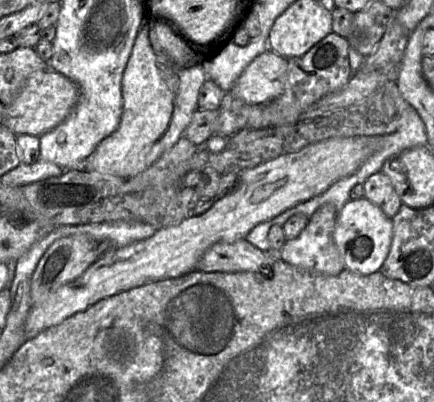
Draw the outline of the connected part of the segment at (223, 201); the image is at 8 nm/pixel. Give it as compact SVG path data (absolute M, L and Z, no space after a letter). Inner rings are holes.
M368 136L334 137L311 144L299 151L287 153L266 161L253 168L244 169L238 174L236 187L224 196L218 196L212 207L201 215L191 213L178 225L157 229L157 232L144 240L119 247L114 253L98 259L76 280L60 287L48 299L32 306L25 324L25 339L35 338L41 332L62 323L77 312L84 311L98 301L146 284L183 276L196 270L197 263L205 251L218 242L234 242L245 236L258 224L268 221L287 209L311 199L325 191L336 181L352 175L362 163L382 147L382 140Z

